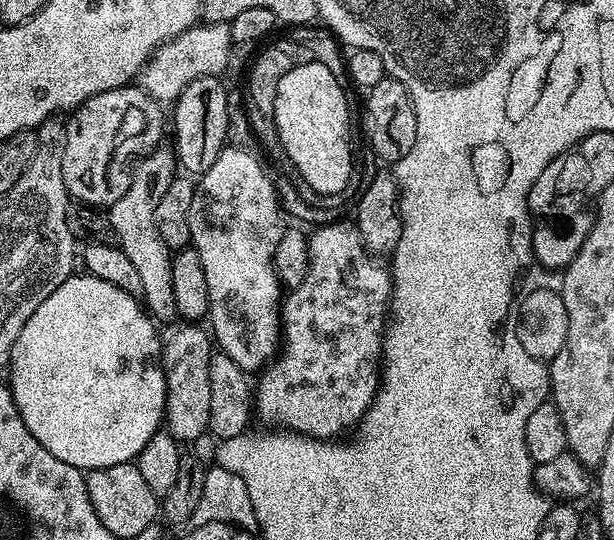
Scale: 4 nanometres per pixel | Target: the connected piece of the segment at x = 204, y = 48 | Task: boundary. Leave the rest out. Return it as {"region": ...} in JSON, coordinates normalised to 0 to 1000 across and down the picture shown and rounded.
{"region":[[[321,41],[254,91],[252,100],[235,120],[228,139],[228,159],[262,193],[272,191],[272,185],[283,189],[296,174],[296,167],[309,159],[309,152],[370,135],[378,85],[378,65],[370,43]]]}

